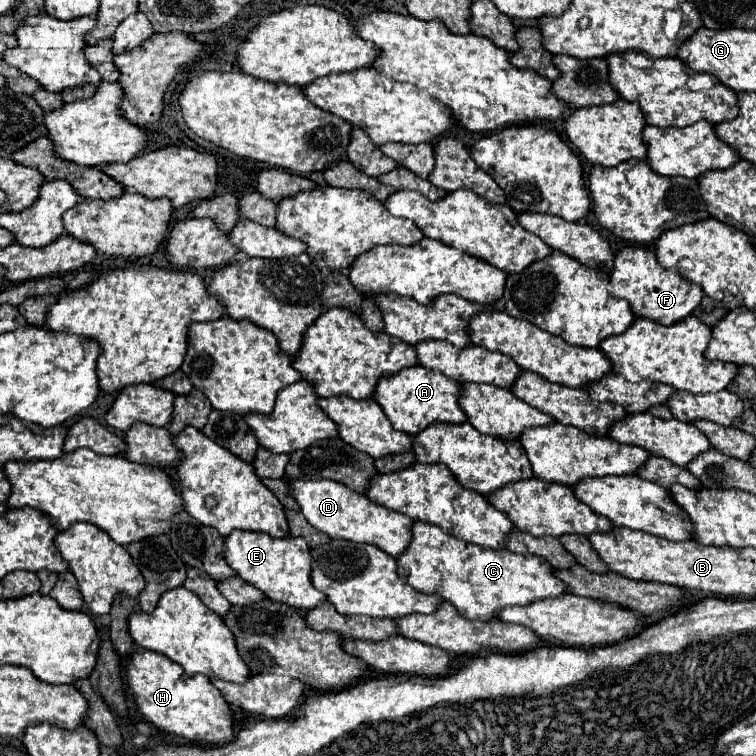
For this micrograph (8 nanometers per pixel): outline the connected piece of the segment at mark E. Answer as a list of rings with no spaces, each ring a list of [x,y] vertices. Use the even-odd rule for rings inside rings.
[[[235,530],[225,538],[225,560],[245,582],[257,586],[265,592],[267,598],[275,602],[311,610],[327,600],[327,596],[319,592],[311,582],[311,550],[305,538],[273,538],[263,532]]]

